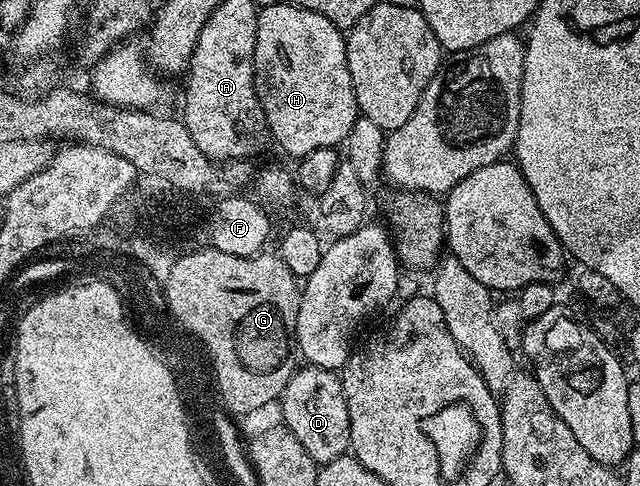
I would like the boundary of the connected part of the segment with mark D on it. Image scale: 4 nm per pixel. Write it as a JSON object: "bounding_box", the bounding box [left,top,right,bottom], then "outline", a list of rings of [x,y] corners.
{"bounding_box":[281,365,350,465],"outline":[[[302,365],[295,370],[282,391],[281,422],[308,449],[308,457],[319,465],[343,458],[350,451],[350,418],[348,401],[337,370]]]}

